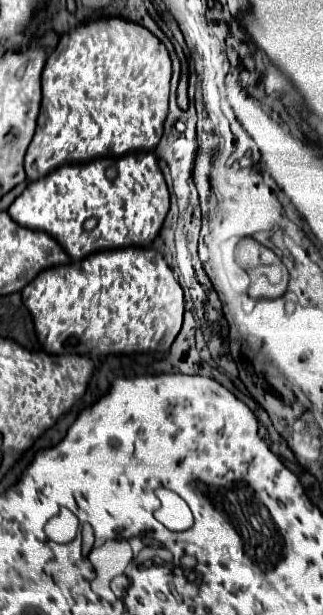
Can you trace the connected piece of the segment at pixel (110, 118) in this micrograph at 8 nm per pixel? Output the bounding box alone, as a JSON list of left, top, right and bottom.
[24,18,172,182]

